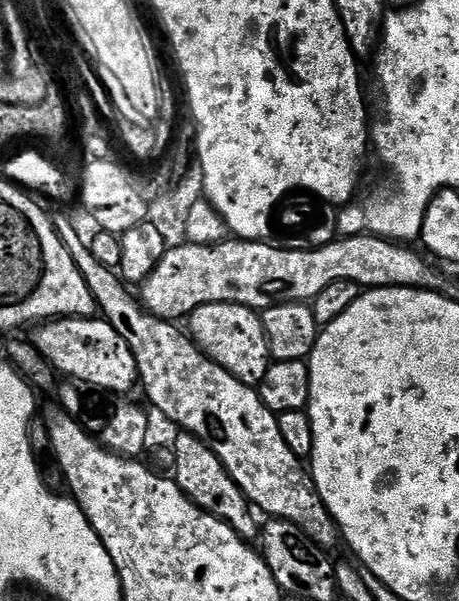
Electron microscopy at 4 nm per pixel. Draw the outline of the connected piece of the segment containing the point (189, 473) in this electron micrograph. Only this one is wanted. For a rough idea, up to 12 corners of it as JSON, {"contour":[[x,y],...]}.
{"contour":[[188,433],[173,443],[171,475],[197,507],[246,541],[258,516],[223,461]]}

